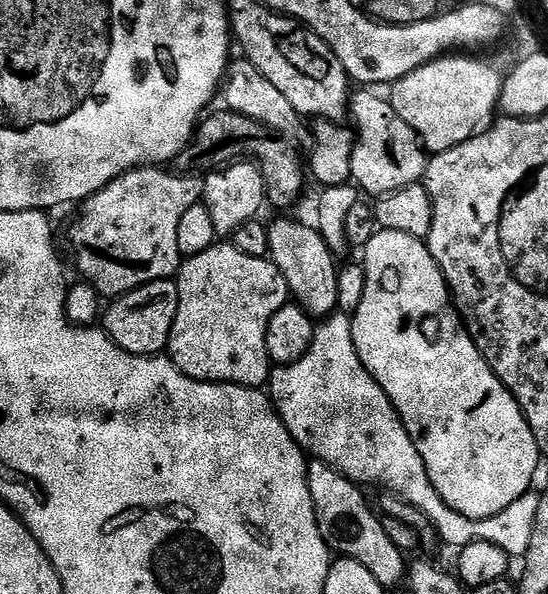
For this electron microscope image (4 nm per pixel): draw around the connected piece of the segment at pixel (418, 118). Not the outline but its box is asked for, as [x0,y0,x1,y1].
[389,53,504,152]

